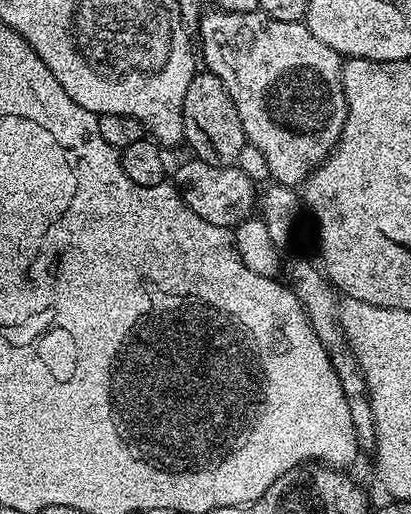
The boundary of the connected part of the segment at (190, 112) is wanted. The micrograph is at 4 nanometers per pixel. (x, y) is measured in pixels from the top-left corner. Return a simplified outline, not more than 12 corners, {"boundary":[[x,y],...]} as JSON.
{"boundary":[[221,77],[185,89],[183,137],[194,158],[236,166],[248,143]]}

